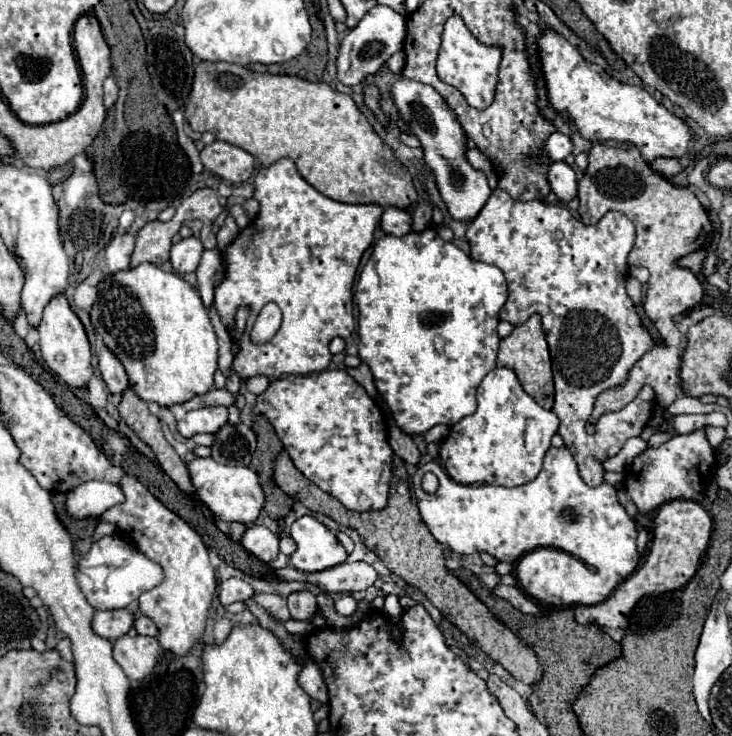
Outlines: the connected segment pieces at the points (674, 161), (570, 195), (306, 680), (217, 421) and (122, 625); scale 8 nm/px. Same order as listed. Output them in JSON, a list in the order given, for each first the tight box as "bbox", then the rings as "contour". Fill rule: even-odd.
[{"bbox":[651,158,683,178],"contour":[[[657,158],[655,162],[651,162],[651,168],[655,172],[663,174],[665,178],[671,178],[671,176],[675,176],[675,174],[679,174],[683,170],[679,158]]]},{"bbox":[547,162,577,202],"contour":[[[553,162],[549,166],[547,178],[549,178],[551,190],[563,202],[569,202],[577,196],[577,176],[575,176],[575,170],[567,162]]]},{"bbox":[299,660,329,704],"contour":[[[307,660],[305,666],[299,672],[299,686],[317,702],[325,704],[329,700],[327,696],[327,688],[323,682],[323,674],[319,670],[319,666],[313,660]]]},{"bbox":[177,406,227,438],"contour":[[[207,406],[199,410],[187,412],[185,420],[177,422],[177,432],[185,438],[195,434],[215,434],[223,424],[227,424],[227,408],[225,406]]]},{"bbox":[93,608,135,640],"contour":[[[121,608],[121,610],[105,610],[105,612],[95,612],[93,618],[93,630],[109,640],[117,640],[119,636],[125,636],[129,628],[133,626],[135,616],[133,612]]]}]

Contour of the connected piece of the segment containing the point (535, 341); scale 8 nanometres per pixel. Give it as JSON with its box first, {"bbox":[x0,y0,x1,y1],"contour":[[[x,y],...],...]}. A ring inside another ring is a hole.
{"bbox":[497,314,553,410],"contour":[[[533,314],[527,322],[519,324],[513,328],[513,332],[501,340],[499,344],[499,354],[497,354],[497,366],[511,368],[523,390],[545,410],[551,410],[553,406],[553,374],[551,374],[551,358],[549,358],[549,348],[545,342],[545,336],[541,332],[541,318]]]}

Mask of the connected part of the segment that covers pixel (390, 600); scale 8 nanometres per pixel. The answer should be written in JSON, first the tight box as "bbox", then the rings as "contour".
{"bbox":[383,594,403,618],"contour":[[[389,594],[389,596],[385,598],[383,612],[385,612],[389,618],[399,618],[399,614],[403,614],[403,608],[401,608],[401,604],[399,604],[399,596]]]}

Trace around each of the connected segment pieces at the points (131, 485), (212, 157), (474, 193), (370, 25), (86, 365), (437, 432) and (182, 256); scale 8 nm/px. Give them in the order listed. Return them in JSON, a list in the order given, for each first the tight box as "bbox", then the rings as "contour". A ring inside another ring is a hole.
[{"bbox":[99,476,217,656],"contour":[[[123,476],[119,484],[123,486],[125,502],[103,512],[99,518],[103,522],[117,524],[123,536],[127,536],[131,542],[135,542],[135,546],[139,546],[139,550],[163,566],[163,582],[141,594],[139,610],[157,624],[159,644],[177,656],[185,656],[203,638],[207,612],[217,588],[217,578],[209,562],[207,548],[201,536],[175,512],[165,508],[137,478]]]},{"bbox":[201,140,255,184],"contour":[[[215,140],[201,150],[201,162],[209,172],[219,174],[231,184],[245,182],[255,168],[255,158],[249,152],[221,140]]]},{"bbox":[391,78,491,222],"contour":[[[399,78],[391,86],[391,98],[399,110],[399,116],[407,122],[411,134],[417,136],[417,140],[421,142],[423,160],[435,174],[435,182],[447,206],[447,212],[453,220],[471,222],[487,204],[491,188],[487,184],[487,176],[467,162],[467,136],[461,124],[457,122],[453,108],[443,100],[443,96],[433,86],[411,82],[407,78]]]},{"bbox":[337,6,405,86],"contour":[[[373,6],[363,16],[363,20],[355,28],[351,28],[347,36],[341,40],[337,54],[337,78],[347,86],[355,86],[361,84],[367,76],[379,74],[383,64],[403,48],[405,24],[405,16],[391,10],[389,6]]]},{"bbox":[39,296,93,388],"contour":[[[65,296],[53,298],[49,302],[49,306],[43,312],[43,320],[39,326],[39,346],[41,346],[41,354],[43,360],[47,362],[47,366],[59,376],[63,378],[69,386],[75,388],[87,388],[91,376],[93,376],[93,366],[91,366],[91,344],[87,340],[83,322],[77,318],[77,314],[69,308],[69,302]]]},{"bbox":[423,426,449,442],"contour":[[[433,426],[433,428],[431,428],[429,432],[425,432],[423,436],[425,436],[427,442],[441,442],[441,440],[447,436],[447,432],[449,432],[447,426]]]},{"bbox":[169,236,203,274],"contour":[[[189,236],[171,246],[169,262],[175,272],[189,274],[189,272],[195,272],[201,254],[203,254],[203,244],[195,236]]]}]

